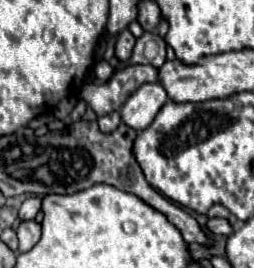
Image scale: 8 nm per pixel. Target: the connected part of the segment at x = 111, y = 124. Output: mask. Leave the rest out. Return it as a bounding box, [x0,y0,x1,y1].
[97,111,121,133]

